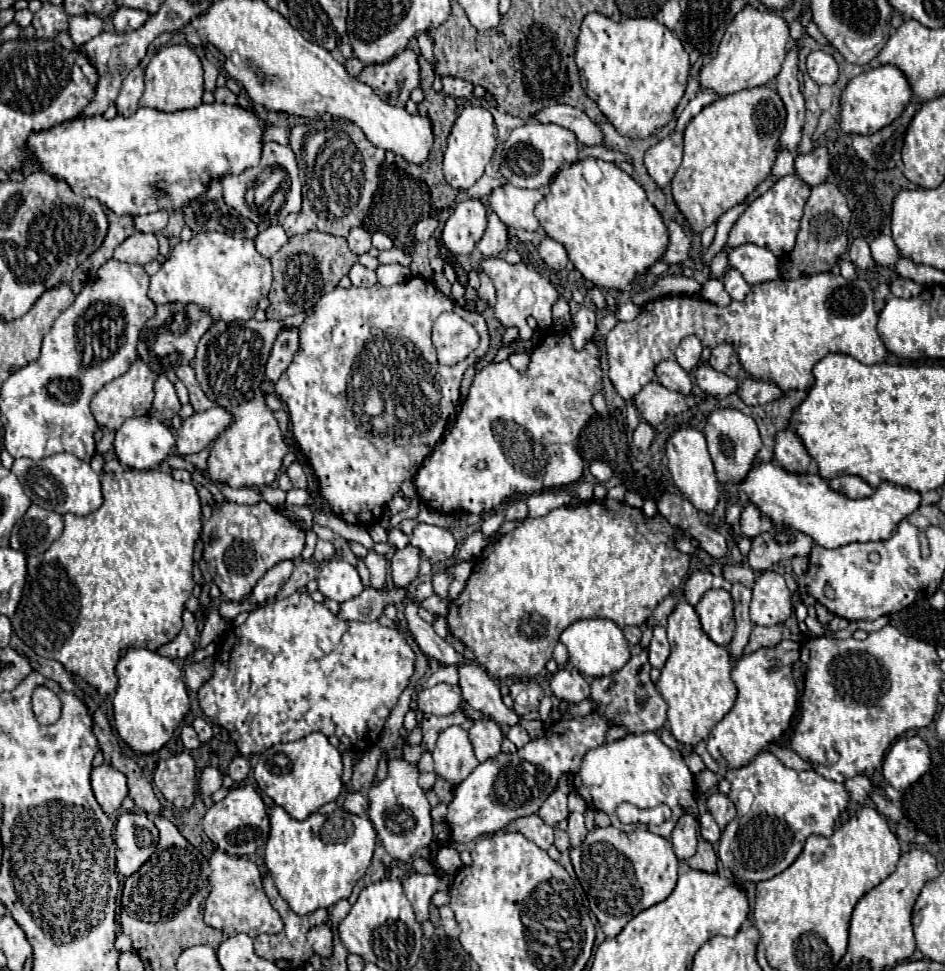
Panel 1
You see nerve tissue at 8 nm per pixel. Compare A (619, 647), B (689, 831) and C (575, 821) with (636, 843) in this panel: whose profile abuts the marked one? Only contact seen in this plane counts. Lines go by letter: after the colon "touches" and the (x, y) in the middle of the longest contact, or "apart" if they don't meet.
A: apart
B: touches (674, 851)
C: touches (581, 842)

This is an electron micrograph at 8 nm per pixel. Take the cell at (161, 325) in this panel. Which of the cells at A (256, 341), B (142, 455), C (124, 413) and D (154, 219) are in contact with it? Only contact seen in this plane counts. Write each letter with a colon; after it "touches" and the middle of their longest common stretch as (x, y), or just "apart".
A: touches (199, 340)
B: apart
C: touches (147, 365)
D: apart

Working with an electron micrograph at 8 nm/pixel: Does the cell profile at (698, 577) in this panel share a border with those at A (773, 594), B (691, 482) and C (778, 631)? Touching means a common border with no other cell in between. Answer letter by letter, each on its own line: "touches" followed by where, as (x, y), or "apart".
A: apart
B: apart
C: apart

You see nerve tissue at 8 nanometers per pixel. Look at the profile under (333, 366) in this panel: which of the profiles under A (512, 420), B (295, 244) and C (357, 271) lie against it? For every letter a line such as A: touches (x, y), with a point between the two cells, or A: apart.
A: touches (431, 452)
B: touches (320, 297)
C: touches (365, 286)

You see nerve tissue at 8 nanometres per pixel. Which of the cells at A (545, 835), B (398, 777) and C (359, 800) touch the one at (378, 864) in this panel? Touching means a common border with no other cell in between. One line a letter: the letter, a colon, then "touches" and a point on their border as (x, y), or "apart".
A: apart
B: touches (384, 849)
C: apart

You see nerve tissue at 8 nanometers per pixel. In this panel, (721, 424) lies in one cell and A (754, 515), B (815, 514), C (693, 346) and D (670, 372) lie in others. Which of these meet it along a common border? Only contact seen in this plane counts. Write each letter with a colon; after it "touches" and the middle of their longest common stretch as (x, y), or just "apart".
A: apart
B: touches (743, 480)
C: apart
D: apart

